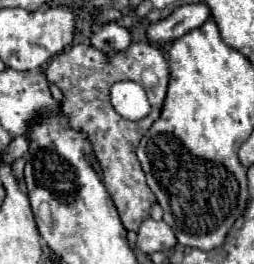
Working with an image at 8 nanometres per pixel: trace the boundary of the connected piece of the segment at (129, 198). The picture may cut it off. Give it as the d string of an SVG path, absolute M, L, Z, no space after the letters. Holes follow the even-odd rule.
M132 43L124 53L116 55L100 53L92 45L72 45L50 61L50 65L46 67L46 77L64 93L60 107L68 117L70 127L84 133L90 141L94 157L102 169L102 181L120 213L122 225L128 231L138 231L140 223L150 217L150 207L156 203L156 197L146 185L144 171L136 157L136 147L146 129L150 129L150 125L162 113L170 77L168 61L164 59L162 51L150 43ZM114 81L134 81L142 85L152 107L150 115L140 121L130 121L118 115L108 101L108 83Z

